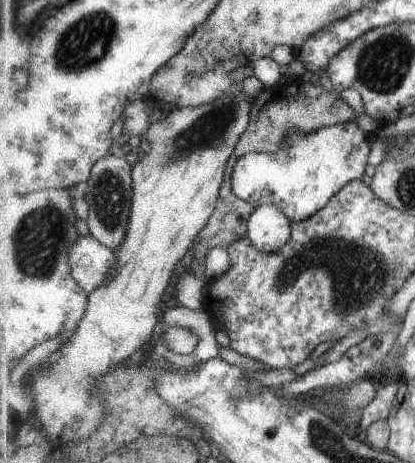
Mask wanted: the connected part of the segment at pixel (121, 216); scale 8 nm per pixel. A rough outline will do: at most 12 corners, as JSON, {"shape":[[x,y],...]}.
{"shape":[[114,154],[84,183],[90,233],[112,251],[128,235],[133,167]]}

